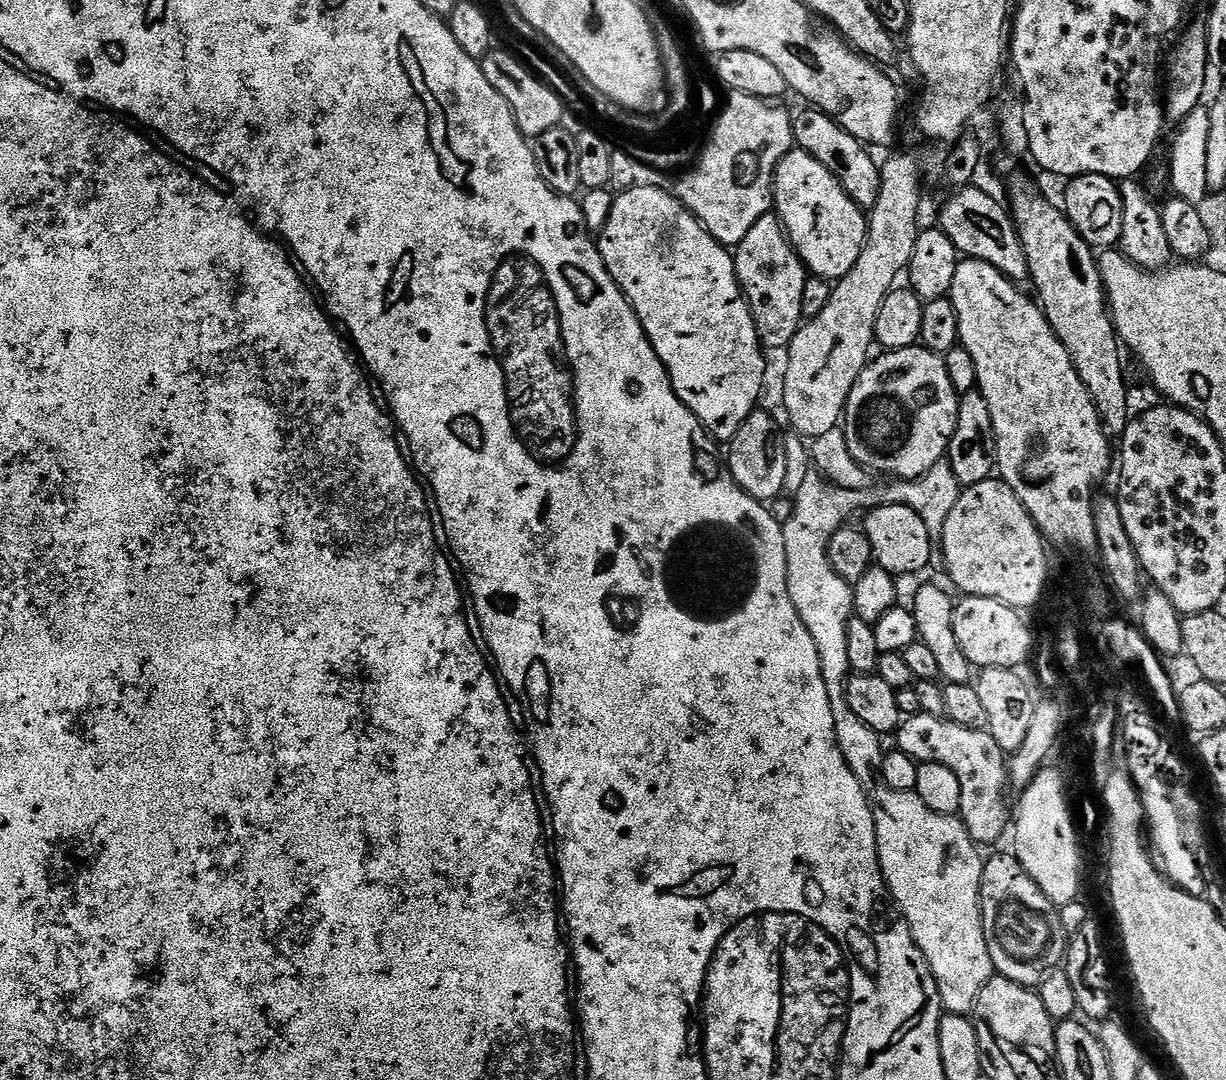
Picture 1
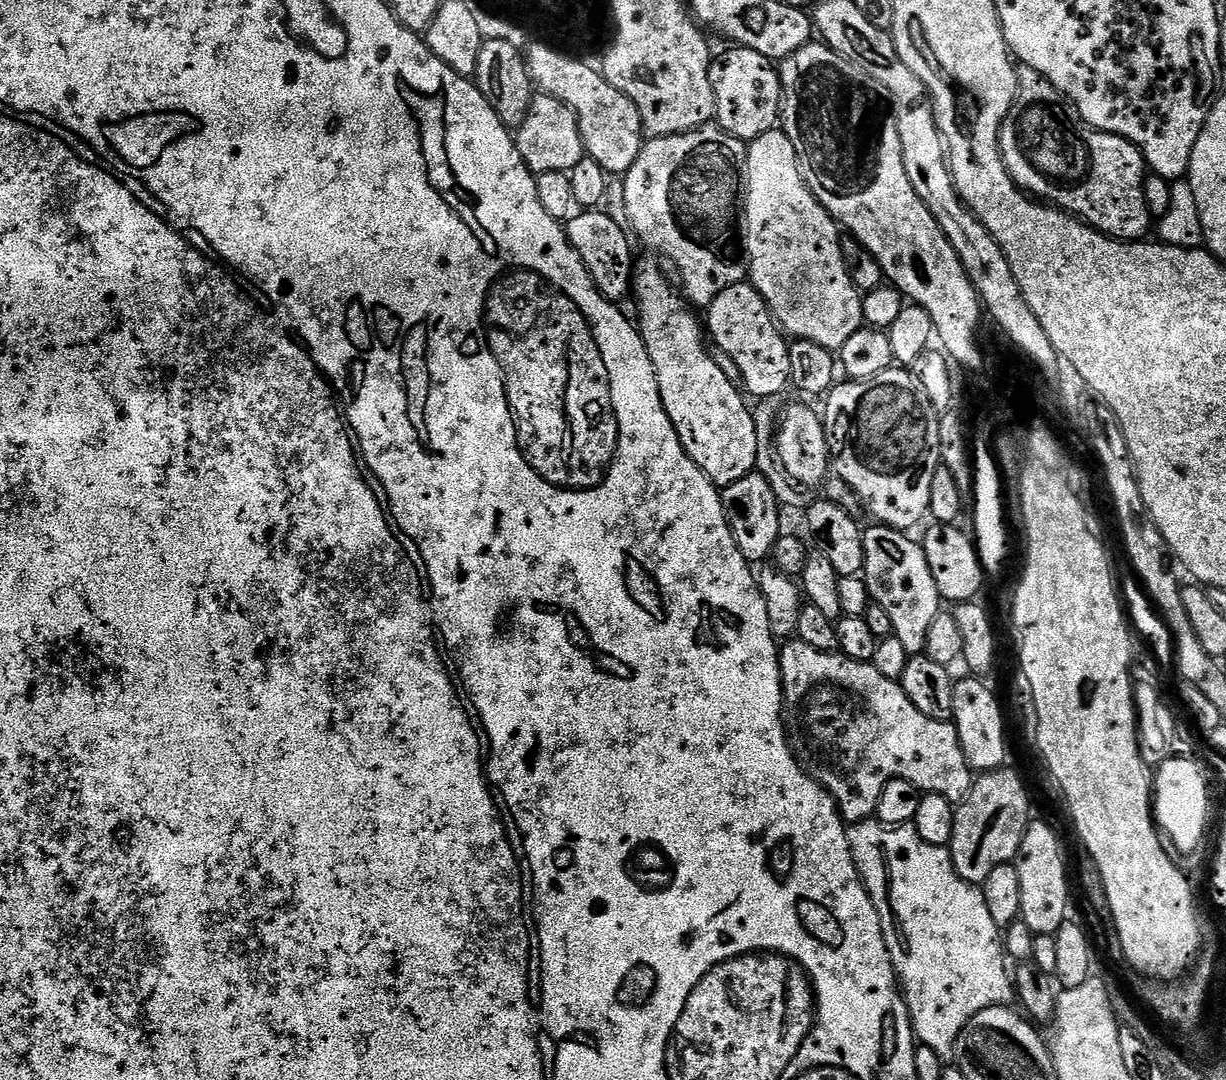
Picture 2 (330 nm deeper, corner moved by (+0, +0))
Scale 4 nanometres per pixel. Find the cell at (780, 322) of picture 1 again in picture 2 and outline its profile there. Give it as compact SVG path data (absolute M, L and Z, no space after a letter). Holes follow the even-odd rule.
M741 282L726 286L726 290L722 290L718 298L714 298L714 302L706 310L706 332L711 343L716 343L740 371L745 384L743 387L746 392L748 387L749 397L780 396L789 390L792 383L789 341L776 323L762 294L752 283Z

